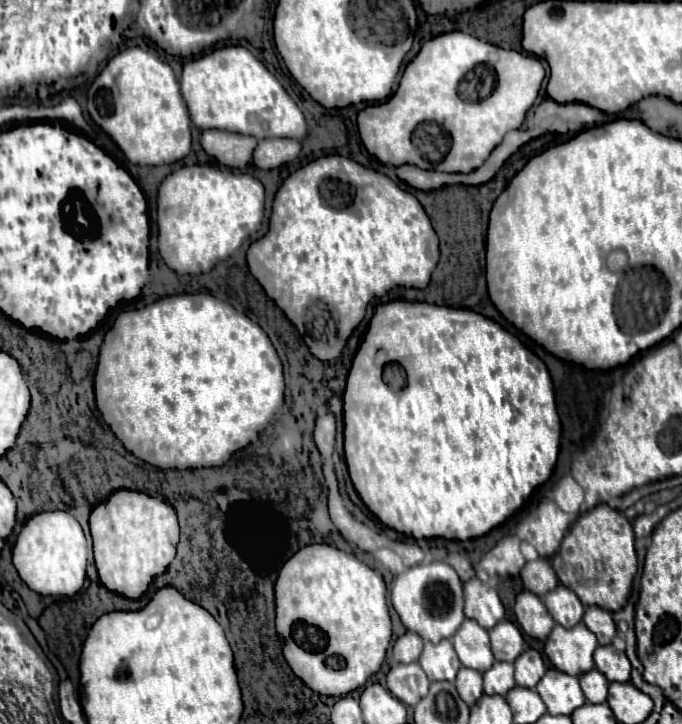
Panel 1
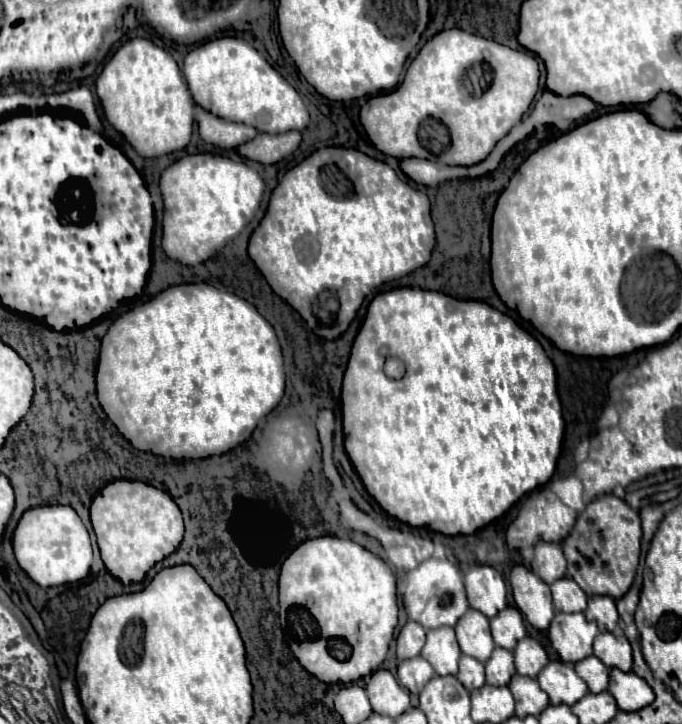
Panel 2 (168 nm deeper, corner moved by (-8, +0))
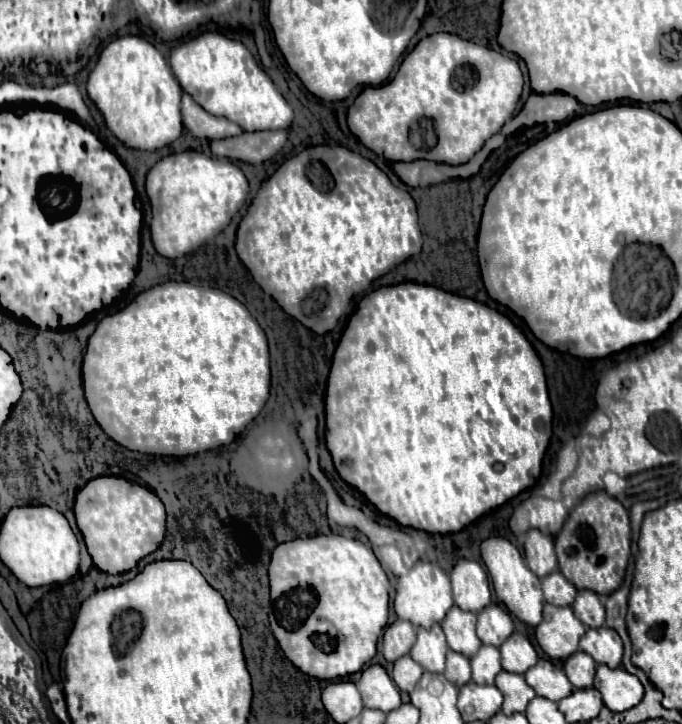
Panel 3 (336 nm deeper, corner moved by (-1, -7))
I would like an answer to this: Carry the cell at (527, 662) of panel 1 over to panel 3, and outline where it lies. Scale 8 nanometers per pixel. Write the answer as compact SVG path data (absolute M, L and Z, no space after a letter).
M511 633L505 641L505 645L499 647L501 651L501 665L505 671L513 671L523 675L529 667L537 663L537 653L529 639L521 633Z

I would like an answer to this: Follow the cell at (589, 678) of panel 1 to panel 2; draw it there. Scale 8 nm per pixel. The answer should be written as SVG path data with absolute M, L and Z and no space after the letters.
M590 656L590 658L584 658L584 660L576 662L574 668L576 668L576 674L588 684L592 694L600 694L608 688L610 672L596 656Z

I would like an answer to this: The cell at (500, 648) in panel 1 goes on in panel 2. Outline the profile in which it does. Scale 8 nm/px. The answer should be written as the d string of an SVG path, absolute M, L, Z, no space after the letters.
M506 608L494 620L490 620L490 630L494 644L504 650L514 650L516 642L520 642L520 638L526 636L522 614L516 608Z

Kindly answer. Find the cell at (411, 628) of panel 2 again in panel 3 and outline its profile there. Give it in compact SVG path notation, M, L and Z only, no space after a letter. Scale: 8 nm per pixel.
M397 619L391 623L383 633L383 655L389 663L395 659L407 655L413 647L413 641L417 639L417 627L409 621Z

